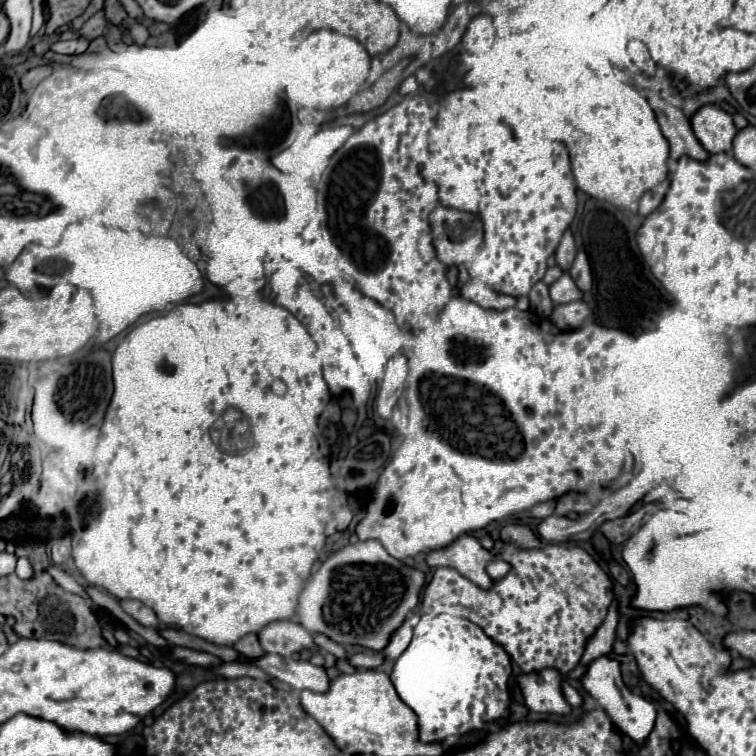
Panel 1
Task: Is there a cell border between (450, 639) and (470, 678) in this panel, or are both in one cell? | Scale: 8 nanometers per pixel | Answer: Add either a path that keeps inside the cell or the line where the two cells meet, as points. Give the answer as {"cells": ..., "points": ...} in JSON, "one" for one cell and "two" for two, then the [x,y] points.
{"cells":"one","points":[[447,660]]}

